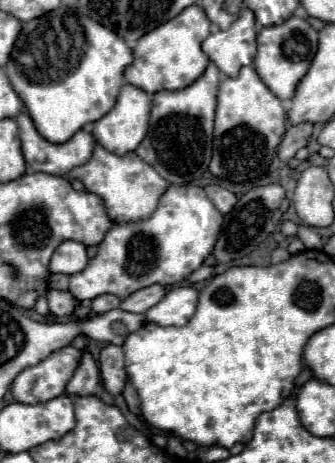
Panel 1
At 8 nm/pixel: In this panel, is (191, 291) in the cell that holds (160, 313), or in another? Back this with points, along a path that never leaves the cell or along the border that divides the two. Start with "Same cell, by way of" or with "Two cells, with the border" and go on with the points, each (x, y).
Same cell, by way of (174, 304)

